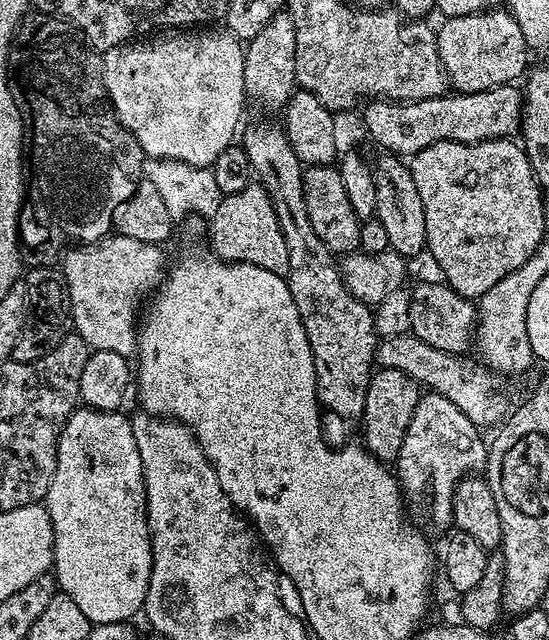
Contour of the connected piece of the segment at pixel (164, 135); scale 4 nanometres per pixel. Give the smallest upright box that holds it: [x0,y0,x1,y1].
[103,31,246,166]

